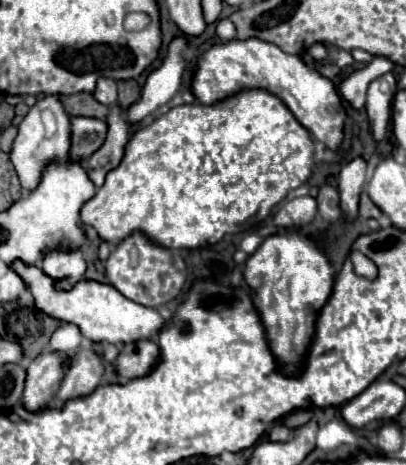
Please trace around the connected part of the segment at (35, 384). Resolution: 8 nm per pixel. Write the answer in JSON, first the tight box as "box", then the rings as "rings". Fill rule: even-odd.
{"box":[21,352,67,410],"rings":[[[43,352],[27,366],[21,404],[25,410],[43,410],[53,404],[59,382],[67,372],[67,356],[61,352]]]}

